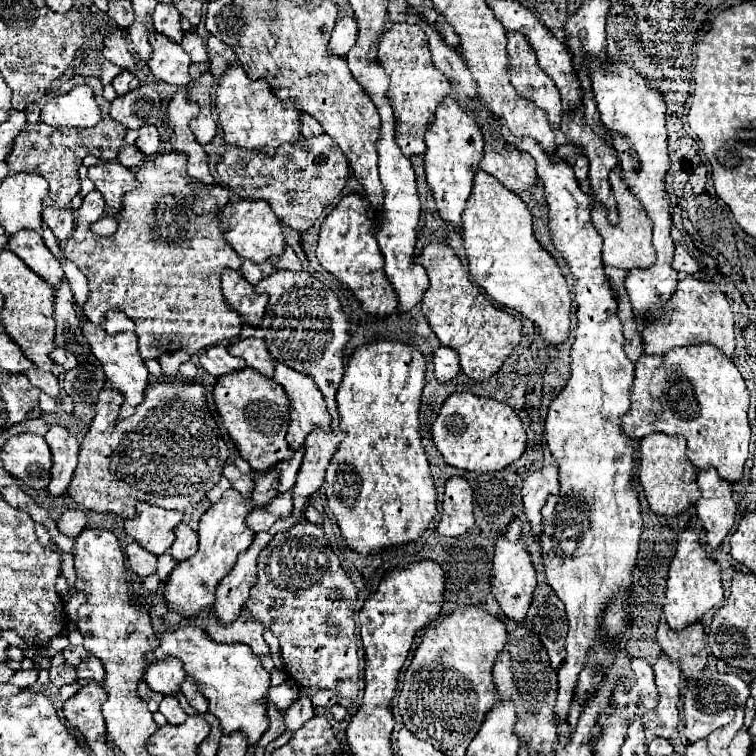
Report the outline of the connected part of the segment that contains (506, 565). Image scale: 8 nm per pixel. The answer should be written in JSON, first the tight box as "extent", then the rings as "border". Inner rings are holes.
{"extent":[491,532,535,620],"border":[[[499,532],[493,558],[493,572],[491,572],[491,592],[501,604],[501,610],[505,616],[513,620],[523,620],[527,614],[527,608],[531,604],[531,596],[535,590],[535,568],[531,562],[531,556],[525,548],[525,542],[519,538],[517,542],[507,540],[507,532]]]}

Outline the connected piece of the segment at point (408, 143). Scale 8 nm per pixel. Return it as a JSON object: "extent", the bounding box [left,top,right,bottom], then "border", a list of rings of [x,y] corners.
{"extent":[379,22,449,156],"border":[[[407,22],[393,24],[383,32],[379,40],[379,62],[391,76],[391,84],[387,90],[387,98],[395,112],[395,140],[405,156],[423,154],[425,152],[425,132],[433,122],[433,112],[437,108],[437,100],[449,92],[449,80],[445,74],[433,64],[429,54],[429,44],[425,32]]]}

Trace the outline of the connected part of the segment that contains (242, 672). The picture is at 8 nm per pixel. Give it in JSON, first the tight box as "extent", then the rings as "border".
{"extent":[153,626,269,744],"border":[[[181,626],[177,630],[161,630],[157,634],[159,646],[153,650],[157,658],[173,656],[183,662],[187,676],[191,676],[205,698],[209,700],[209,712],[219,720],[223,734],[241,730],[247,734],[249,744],[257,744],[267,730],[265,698],[269,692],[269,672],[261,666],[261,660],[249,652],[245,644],[217,644],[199,626]]]}

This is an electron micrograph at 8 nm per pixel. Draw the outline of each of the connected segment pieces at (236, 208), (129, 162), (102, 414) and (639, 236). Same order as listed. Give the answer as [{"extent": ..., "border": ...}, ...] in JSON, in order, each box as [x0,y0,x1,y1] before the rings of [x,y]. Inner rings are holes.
[{"extent":[219,200,285,262],"border":[[[237,200],[219,212],[219,220],[223,224],[223,230],[227,230],[227,240],[233,246],[233,250],[239,252],[241,258],[249,258],[253,262],[263,262],[271,256],[279,256],[285,248],[285,236],[283,236],[283,224],[273,214],[271,206],[265,200]]]},{"extent":[117,144,147,168],"border":[[[125,144],[125,146],[121,148],[117,160],[119,160],[123,166],[127,166],[127,168],[135,168],[135,166],[139,166],[145,158],[147,158],[147,156],[145,156],[137,146],[129,146],[129,144]]]},{"extent":[67,382,229,518],"border":[[[167,382],[149,386],[145,400],[137,408],[137,414],[115,424],[115,416],[121,406],[121,394],[115,388],[103,388],[99,402],[95,404],[95,418],[81,442],[79,466],[67,488],[67,494],[81,506],[93,512],[115,512],[121,518],[135,516],[135,502],[143,500],[161,508],[185,510],[189,504],[197,504],[221,478],[221,470],[229,458],[229,448],[223,440],[223,424],[215,412],[207,406],[205,392],[199,384]]]},{"extent":[593,174,657,270],"border":[[[609,174],[609,184],[617,200],[617,210],[619,210],[619,224],[611,226],[607,222],[607,211],[600,204],[593,204],[593,224],[603,236],[603,264],[605,266],[617,266],[623,270],[633,270],[633,268],[651,268],[657,262],[655,248],[651,246],[651,220],[643,206],[637,202],[637,198],[631,194],[629,186],[615,174]]]}]

